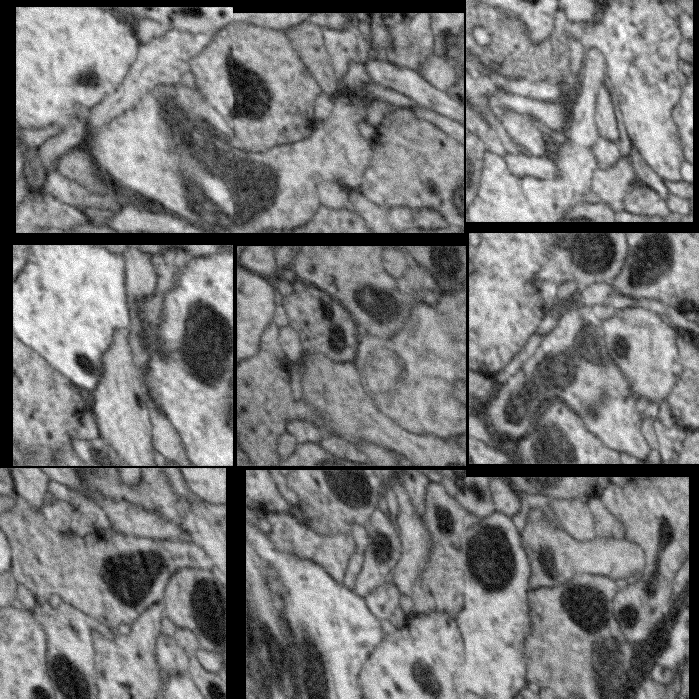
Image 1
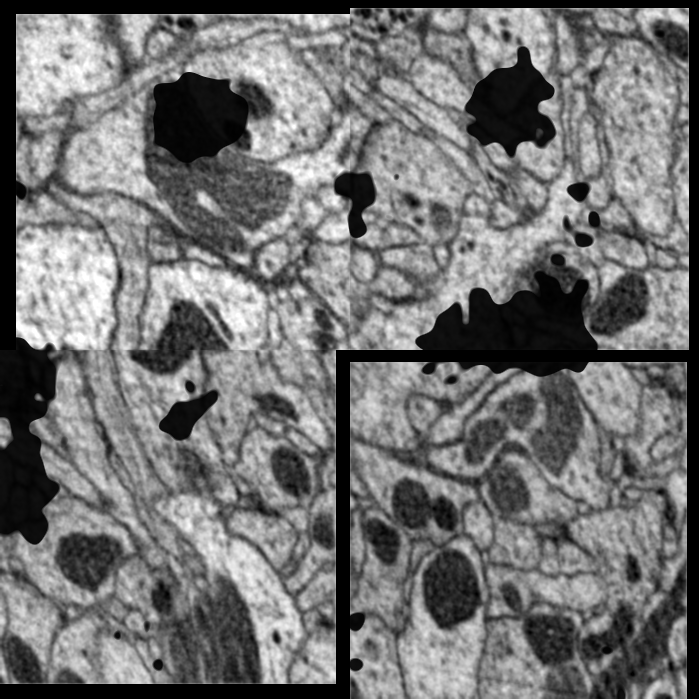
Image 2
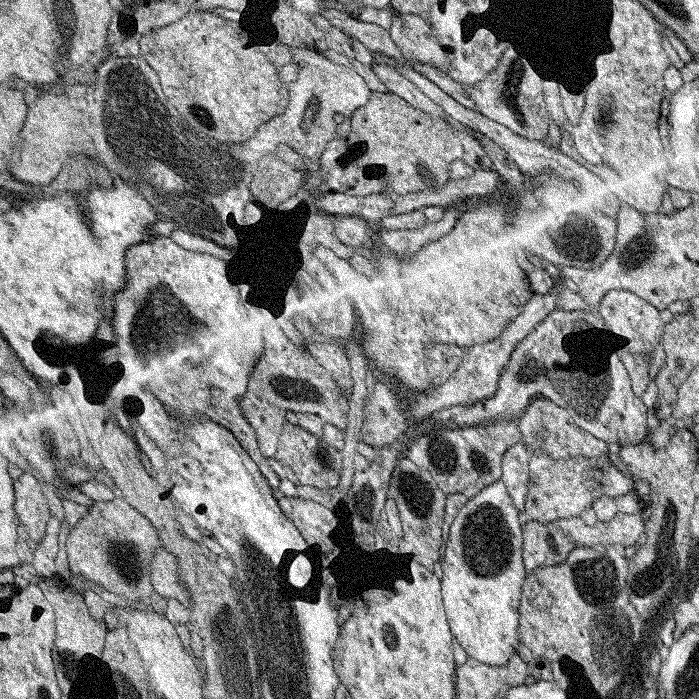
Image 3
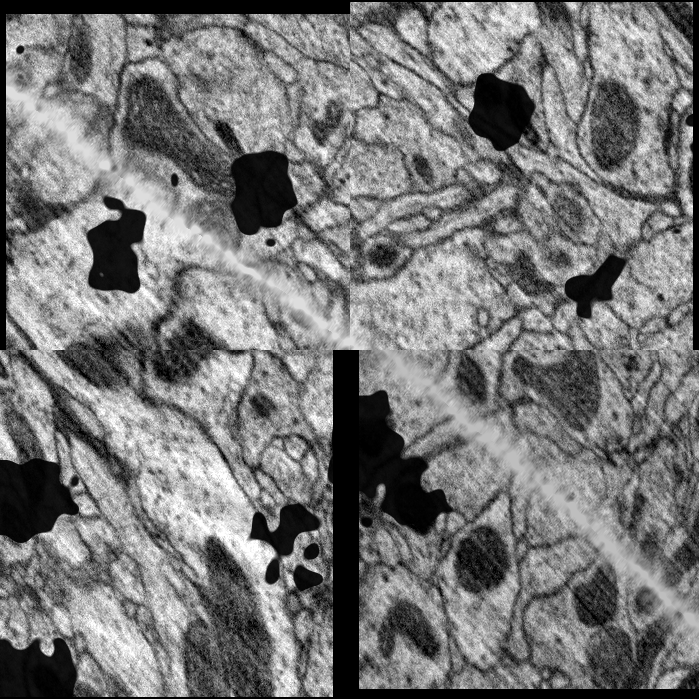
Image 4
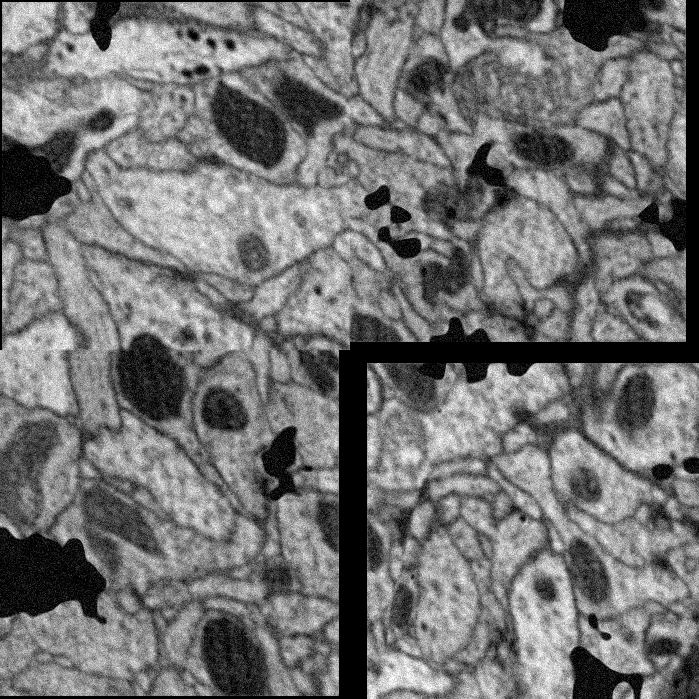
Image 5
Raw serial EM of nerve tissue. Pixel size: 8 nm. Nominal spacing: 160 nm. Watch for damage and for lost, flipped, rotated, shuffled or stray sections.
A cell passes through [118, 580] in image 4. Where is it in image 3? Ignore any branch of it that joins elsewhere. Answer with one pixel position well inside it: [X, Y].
[166, 575]

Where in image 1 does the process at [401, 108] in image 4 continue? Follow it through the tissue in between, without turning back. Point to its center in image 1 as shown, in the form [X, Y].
[417, 166]

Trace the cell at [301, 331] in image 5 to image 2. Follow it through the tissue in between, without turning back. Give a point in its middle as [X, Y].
[344, 276]

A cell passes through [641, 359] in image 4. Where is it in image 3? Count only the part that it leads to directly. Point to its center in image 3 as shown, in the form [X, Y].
[637, 365]

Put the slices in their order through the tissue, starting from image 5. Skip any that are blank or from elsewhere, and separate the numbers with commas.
5, 1, 2, 3, 4

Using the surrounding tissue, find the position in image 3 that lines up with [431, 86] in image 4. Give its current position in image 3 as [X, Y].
[416, 77]

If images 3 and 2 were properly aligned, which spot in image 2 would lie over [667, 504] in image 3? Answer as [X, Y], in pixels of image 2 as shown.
[620, 561]

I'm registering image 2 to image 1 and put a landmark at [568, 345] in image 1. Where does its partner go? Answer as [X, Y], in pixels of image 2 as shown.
[540, 394]

